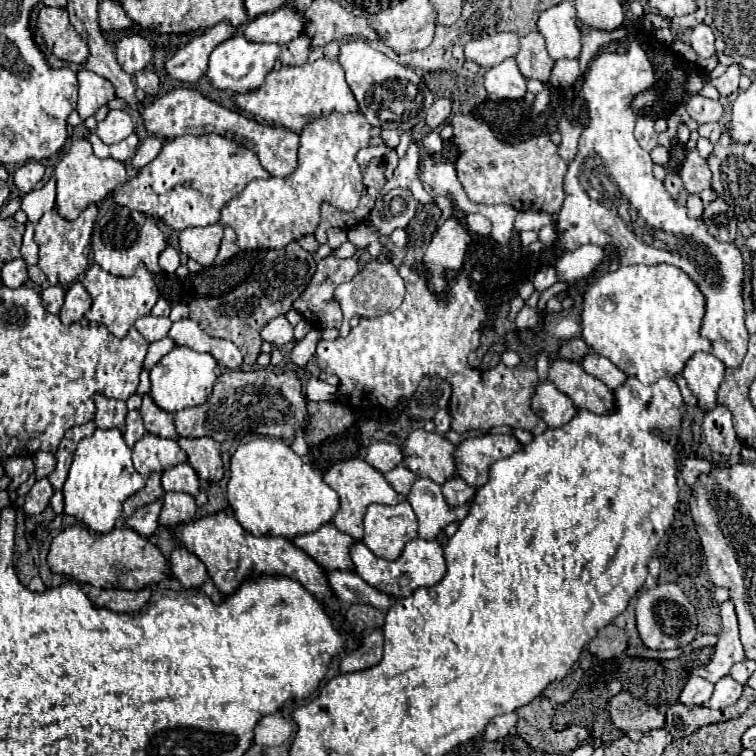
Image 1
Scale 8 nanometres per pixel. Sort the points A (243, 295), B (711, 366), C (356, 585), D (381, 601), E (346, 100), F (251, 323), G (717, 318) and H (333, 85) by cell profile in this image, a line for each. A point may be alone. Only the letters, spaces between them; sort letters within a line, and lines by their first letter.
A F
B
C D
E H
G

